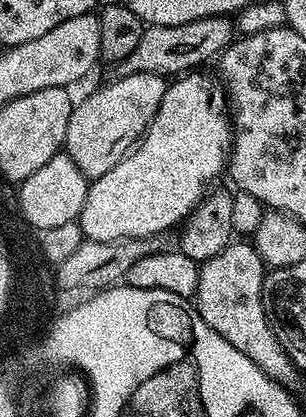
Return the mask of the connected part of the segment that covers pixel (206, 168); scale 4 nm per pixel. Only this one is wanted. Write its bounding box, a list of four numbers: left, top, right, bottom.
[78,70,233,242]

